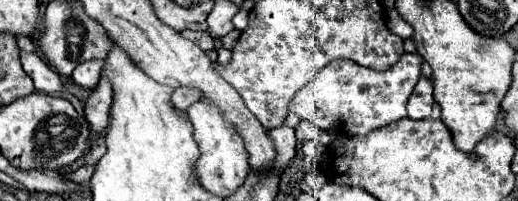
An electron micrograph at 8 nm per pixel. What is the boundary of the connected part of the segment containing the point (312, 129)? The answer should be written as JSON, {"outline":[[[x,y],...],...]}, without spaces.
{"outline":[[[301,120],[299,126],[295,128],[295,132],[297,132],[297,140],[307,142],[307,140],[317,140],[321,130],[319,130],[315,124],[311,124],[311,122],[307,122],[307,120]]]}

